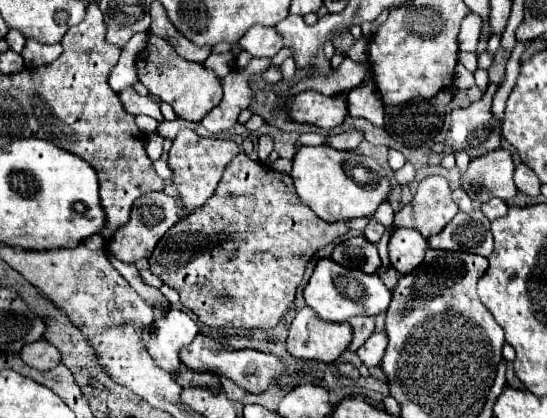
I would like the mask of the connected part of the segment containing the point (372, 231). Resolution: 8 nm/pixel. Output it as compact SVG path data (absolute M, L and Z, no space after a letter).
M372 218L372 220L370 220L370 224L368 224L368 226L366 226L366 230L364 230L364 236L366 236L372 244L376 244L376 242L380 240L382 232L384 232L384 226Z

